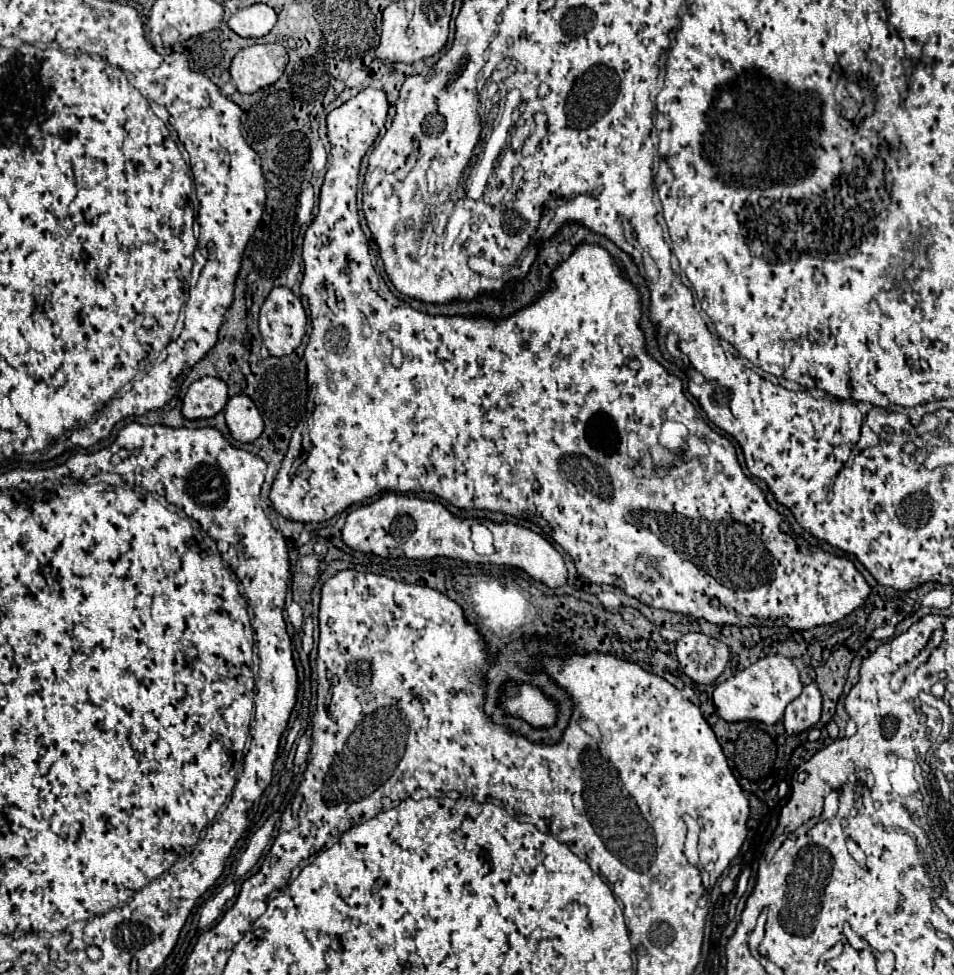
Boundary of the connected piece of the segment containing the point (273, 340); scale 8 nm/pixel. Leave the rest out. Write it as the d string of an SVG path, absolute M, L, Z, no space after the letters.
M274 287L260 307L262 343L274 357L290 355L306 333L306 313L288 287Z

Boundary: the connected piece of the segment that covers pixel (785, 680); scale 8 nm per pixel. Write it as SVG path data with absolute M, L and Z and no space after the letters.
M770 655L748 669L734 673L724 683L718 683L712 693L712 703L716 707L716 713L728 721L728 723L740 723L740 721L760 721L766 725L774 725L782 719L786 705L796 699L802 691L802 683L798 679L798 669L792 665L788 657L782 655Z

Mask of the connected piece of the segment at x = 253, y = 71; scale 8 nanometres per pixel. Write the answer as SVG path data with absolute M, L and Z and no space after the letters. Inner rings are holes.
M280 43L250 45L236 53L230 75L240 93L254 93L280 79L288 63L288 53Z

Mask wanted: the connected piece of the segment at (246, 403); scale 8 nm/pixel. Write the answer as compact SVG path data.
M240 393L240 395L230 397L226 403L226 409L224 409L224 415L226 415L226 423L230 427L230 433L236 441L252 443L254 439L258 439L262 435L264 421L262 421L254 401L248 395Z

